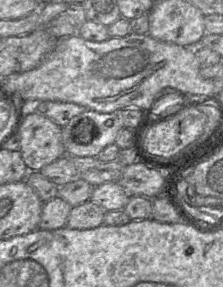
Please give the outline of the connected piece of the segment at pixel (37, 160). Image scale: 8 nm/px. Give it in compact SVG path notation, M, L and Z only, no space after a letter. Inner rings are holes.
M27 108L21 116L17 135L20 137L20 153L29 171L39 171L65 154L62 127L38 111Z

